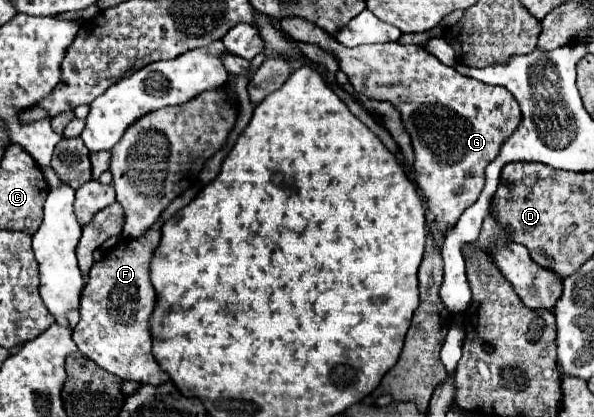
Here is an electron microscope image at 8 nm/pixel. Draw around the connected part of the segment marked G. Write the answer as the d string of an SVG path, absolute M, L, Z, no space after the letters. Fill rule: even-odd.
M292 17L290 21L280 21L280 29L294 41L314 43L334 53L358 95L390 101L400 109L416 153L416 185L438 229L450 229L458 217L474 205L484 187L488 161L500 153L506 137L518 127L522 117L518 101L504 87L492 87L460 75L420 45L376 43L350 49L334 41L324 29L318 29L318 25Z

